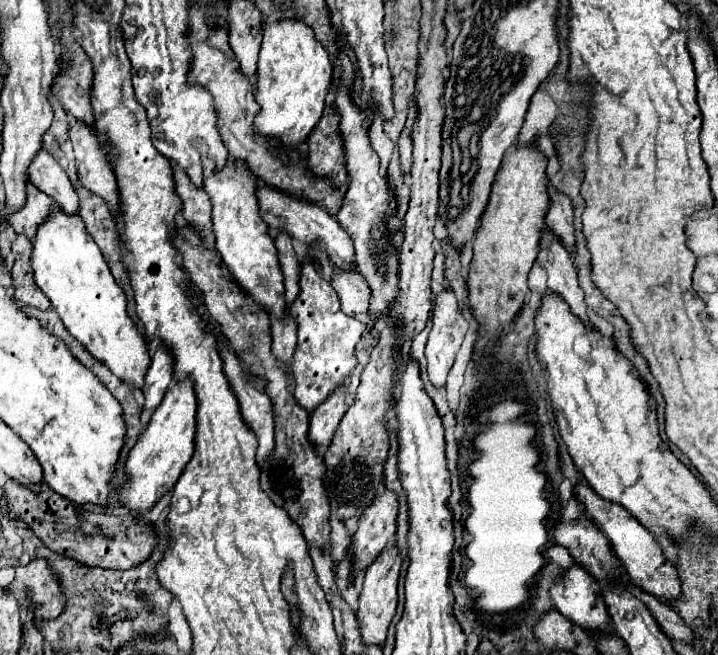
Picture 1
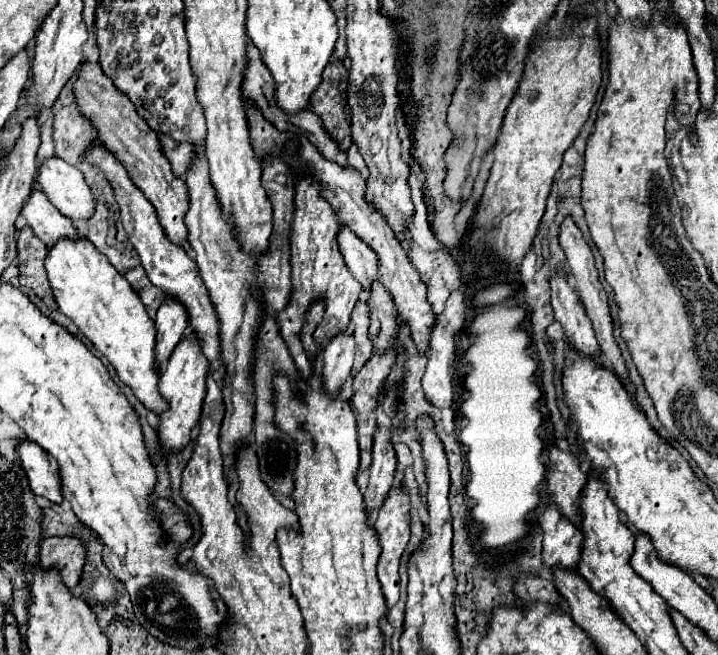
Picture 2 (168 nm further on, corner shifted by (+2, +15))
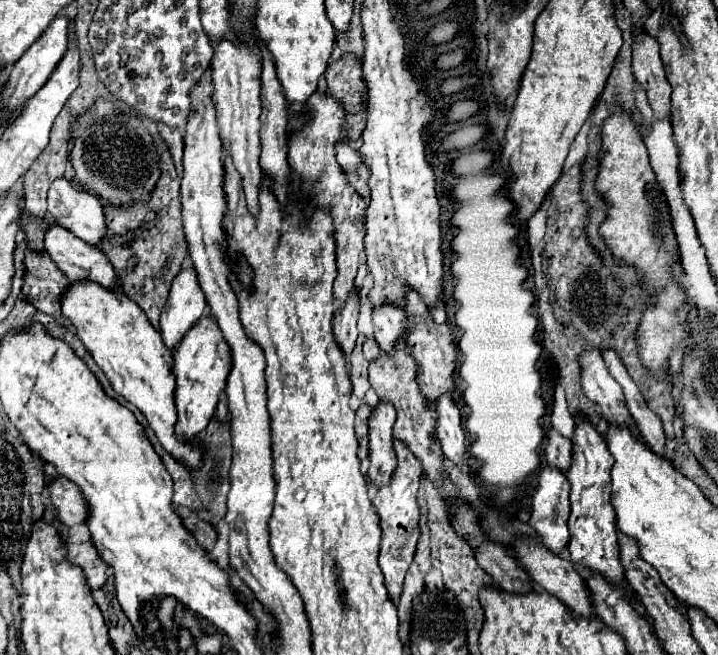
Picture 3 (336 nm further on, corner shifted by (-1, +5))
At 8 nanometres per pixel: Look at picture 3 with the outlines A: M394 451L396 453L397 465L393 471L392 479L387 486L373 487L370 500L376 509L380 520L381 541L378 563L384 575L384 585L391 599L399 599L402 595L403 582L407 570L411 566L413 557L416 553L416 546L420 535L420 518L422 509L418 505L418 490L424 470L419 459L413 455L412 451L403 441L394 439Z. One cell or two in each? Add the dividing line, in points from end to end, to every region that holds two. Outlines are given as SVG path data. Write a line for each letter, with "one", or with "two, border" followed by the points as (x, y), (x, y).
A: one

